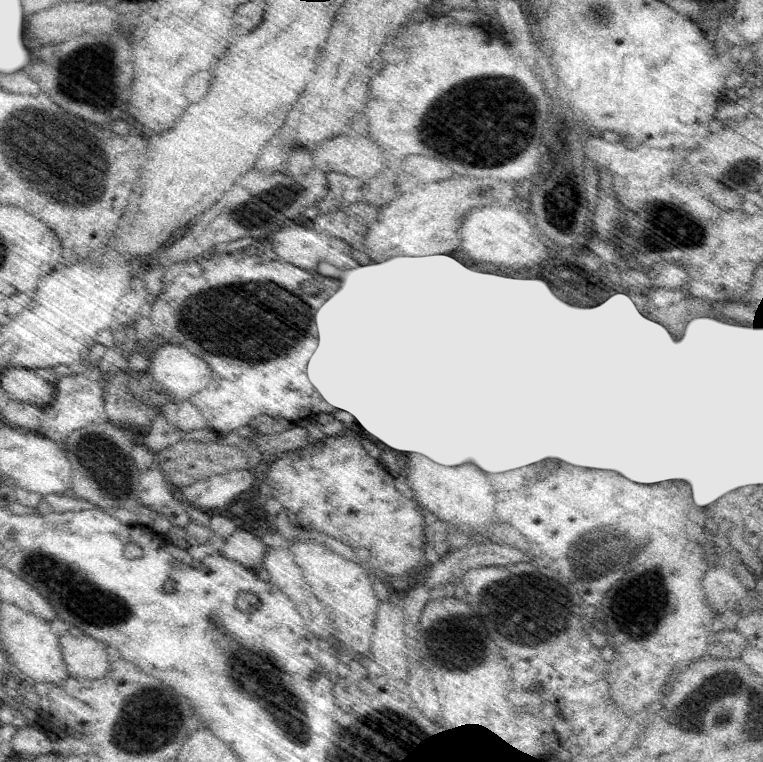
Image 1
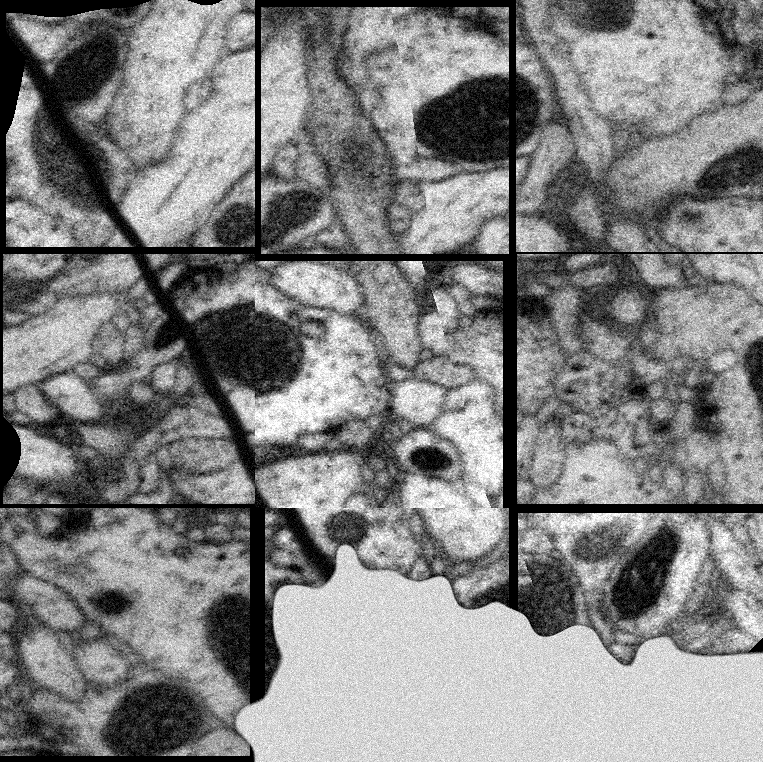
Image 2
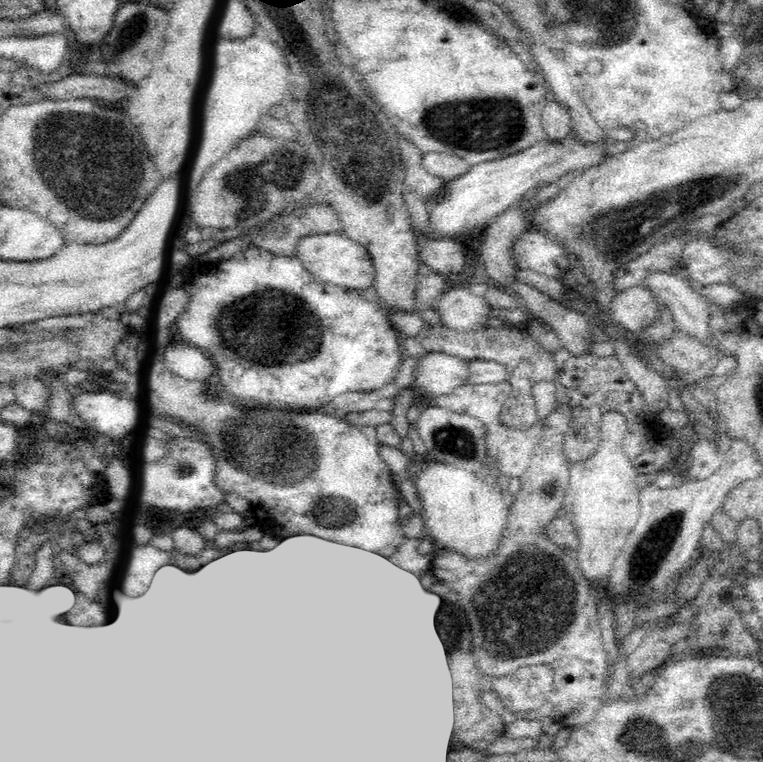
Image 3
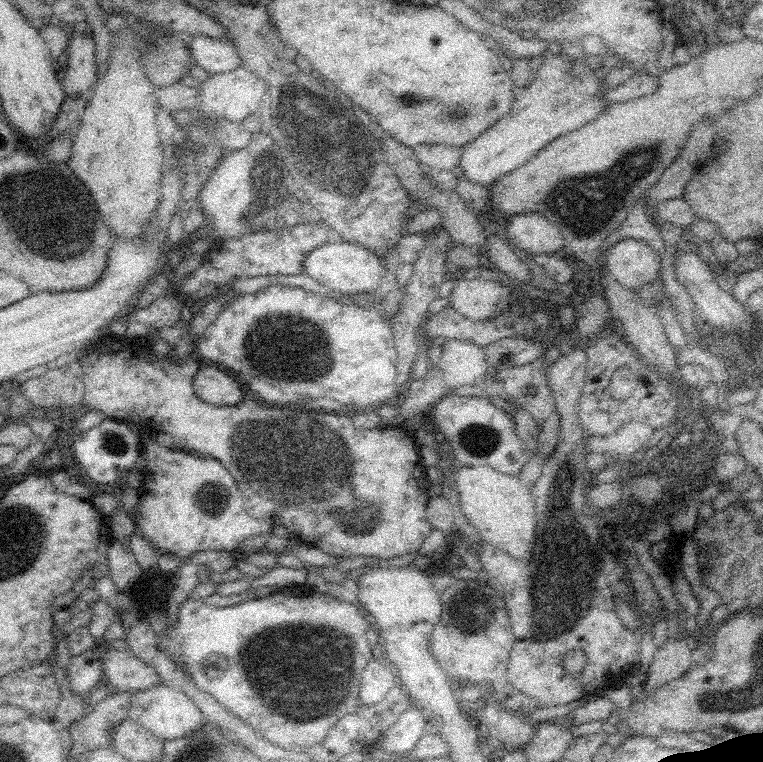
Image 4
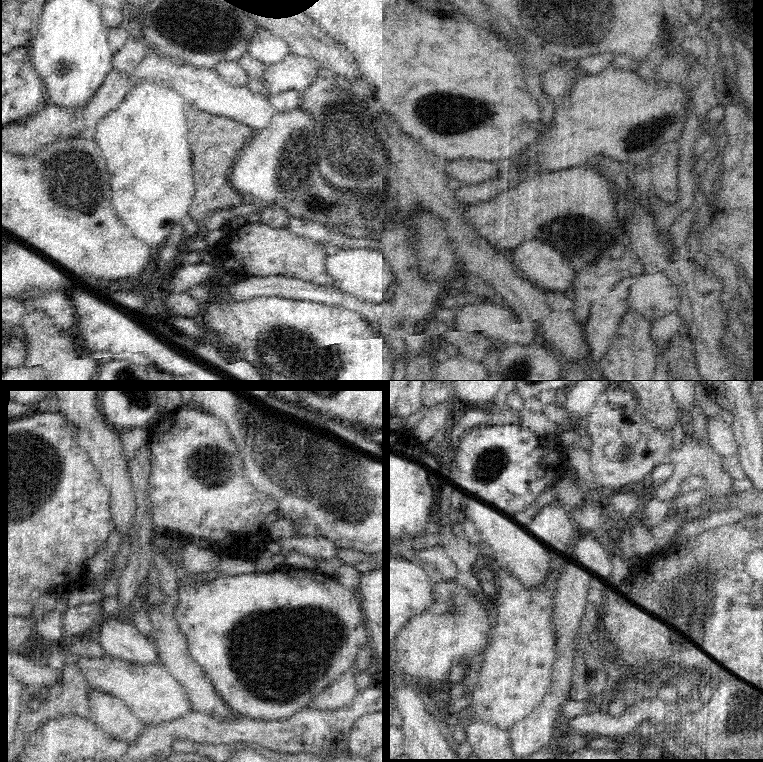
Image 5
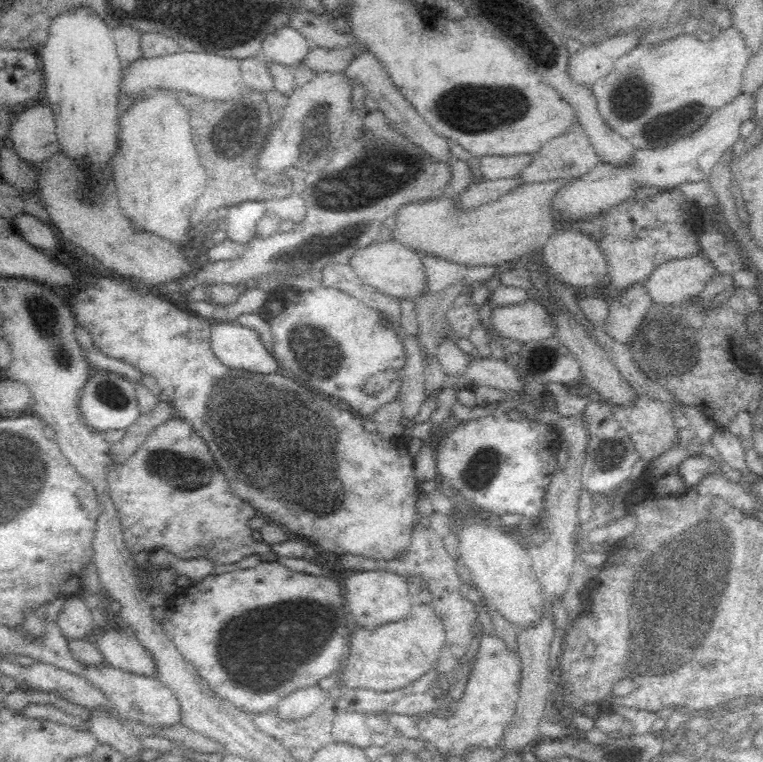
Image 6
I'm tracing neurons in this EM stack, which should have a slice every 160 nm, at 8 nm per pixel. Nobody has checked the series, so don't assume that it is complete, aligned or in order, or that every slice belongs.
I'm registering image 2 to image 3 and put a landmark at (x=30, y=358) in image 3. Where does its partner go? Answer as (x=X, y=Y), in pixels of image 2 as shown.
(x=29, y=357)

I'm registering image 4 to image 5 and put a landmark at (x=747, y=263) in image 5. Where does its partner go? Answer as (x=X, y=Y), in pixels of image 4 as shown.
(x=729, y=208)

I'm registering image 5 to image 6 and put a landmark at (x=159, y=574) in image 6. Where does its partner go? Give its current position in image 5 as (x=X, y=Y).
(x=180, y=574)

